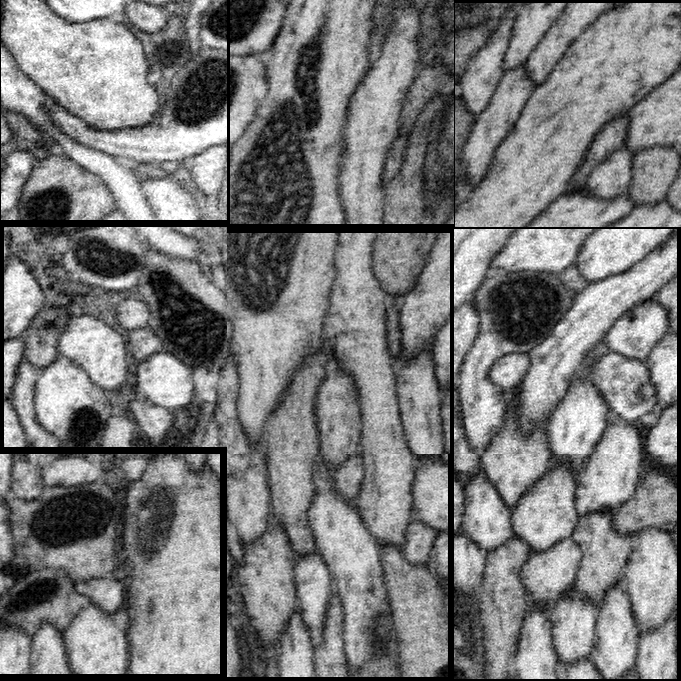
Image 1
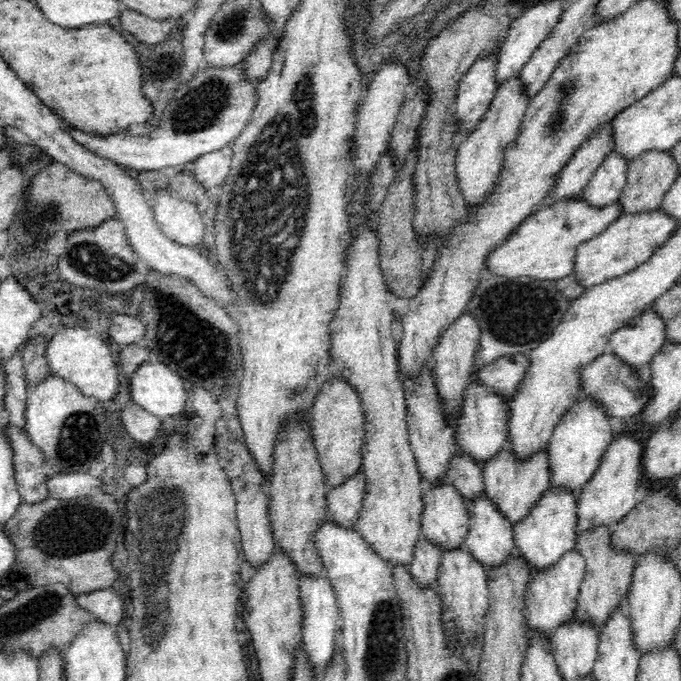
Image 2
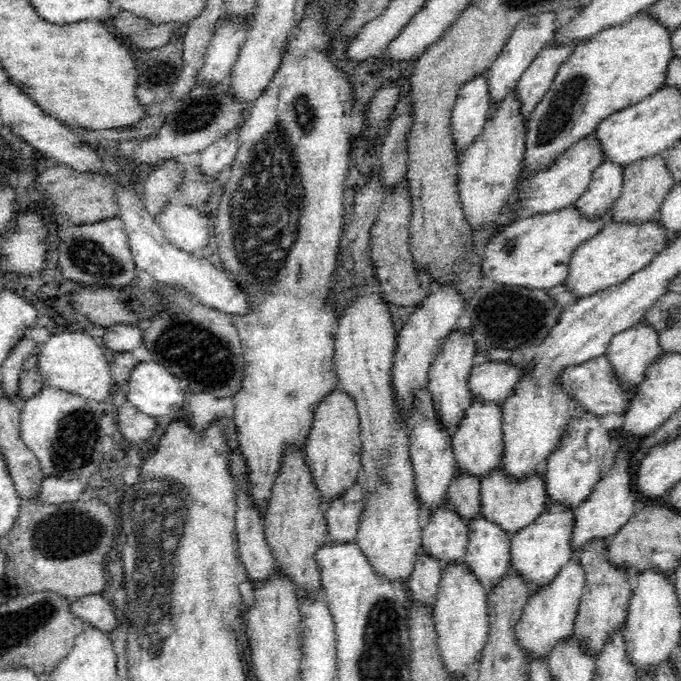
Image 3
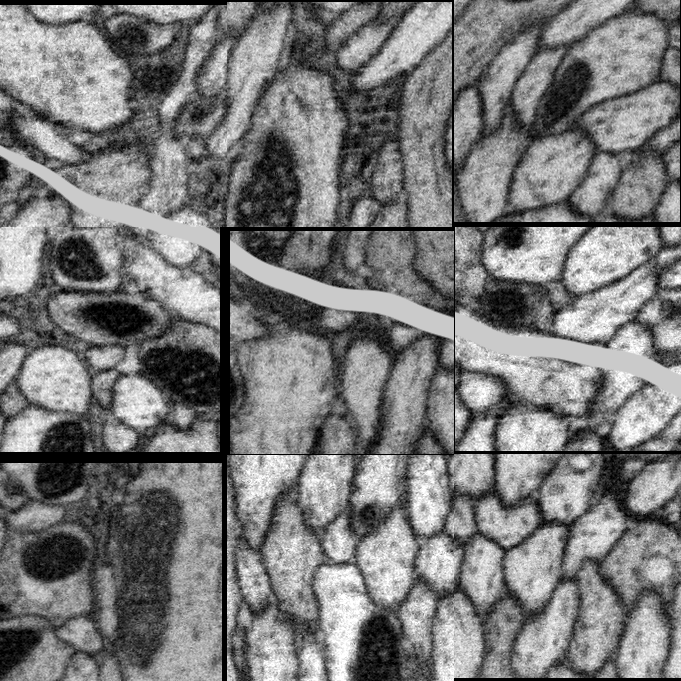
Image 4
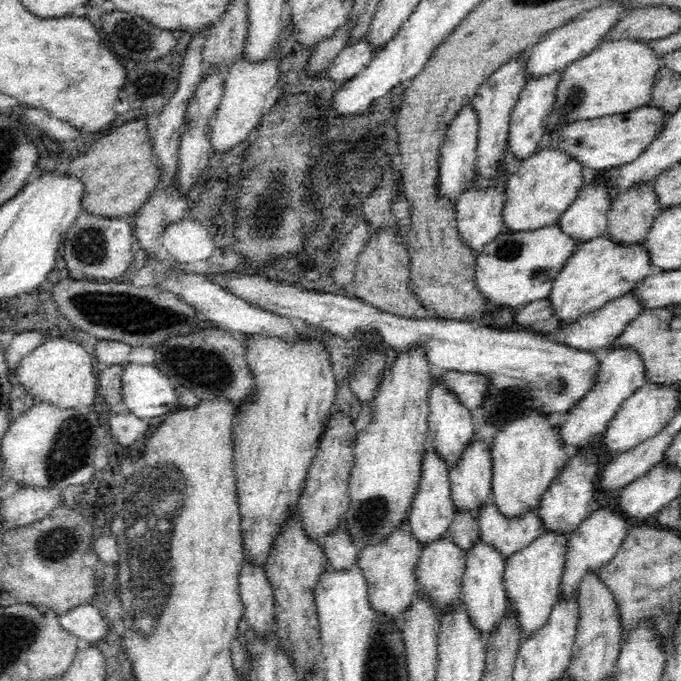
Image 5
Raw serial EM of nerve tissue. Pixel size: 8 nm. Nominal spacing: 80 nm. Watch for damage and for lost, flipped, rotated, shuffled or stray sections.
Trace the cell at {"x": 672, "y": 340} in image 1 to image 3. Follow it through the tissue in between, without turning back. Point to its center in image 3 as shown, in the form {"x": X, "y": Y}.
{"x": 669, "y": 382}

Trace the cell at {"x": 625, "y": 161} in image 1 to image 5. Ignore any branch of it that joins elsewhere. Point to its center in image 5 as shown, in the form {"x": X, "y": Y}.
{"x": 587, "y": 219}

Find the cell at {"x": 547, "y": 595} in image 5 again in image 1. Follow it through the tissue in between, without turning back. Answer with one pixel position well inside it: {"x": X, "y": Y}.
{"x": 547, "y": 510}

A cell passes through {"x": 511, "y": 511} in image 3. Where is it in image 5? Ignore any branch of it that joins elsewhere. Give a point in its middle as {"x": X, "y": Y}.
{"x": 508, "y": 533}

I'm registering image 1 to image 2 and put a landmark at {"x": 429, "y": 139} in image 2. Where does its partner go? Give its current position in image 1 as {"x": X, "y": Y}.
{"x": 431, "y": 135}

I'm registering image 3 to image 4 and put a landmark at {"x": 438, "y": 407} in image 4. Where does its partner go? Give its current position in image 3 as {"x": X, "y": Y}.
{"x": 438, "y": 397}

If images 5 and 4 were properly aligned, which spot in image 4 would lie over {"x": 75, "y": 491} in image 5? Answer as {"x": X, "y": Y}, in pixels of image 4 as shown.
{"x": 66, "y": 511}

